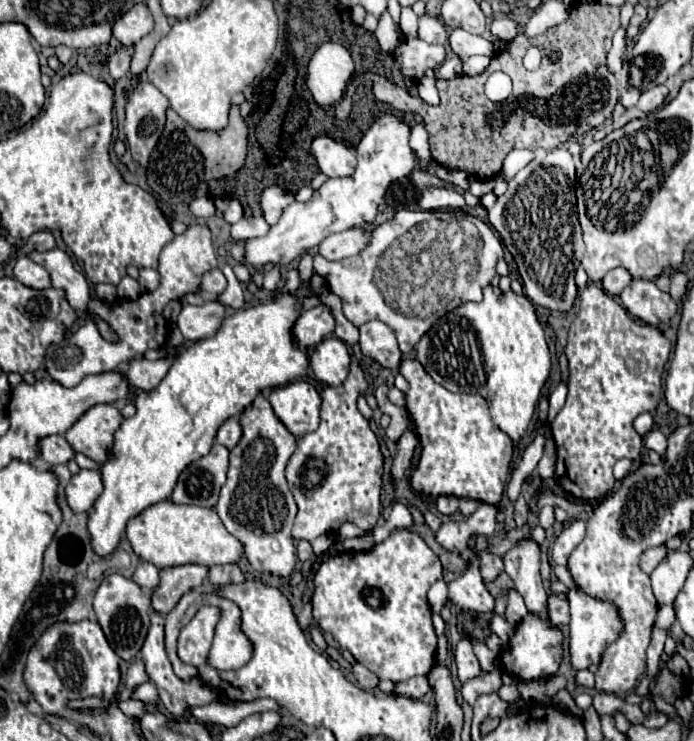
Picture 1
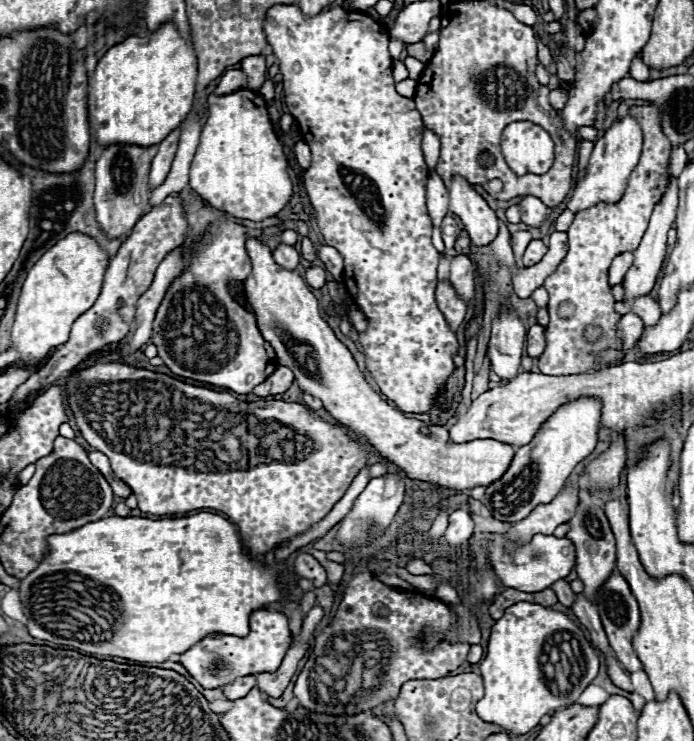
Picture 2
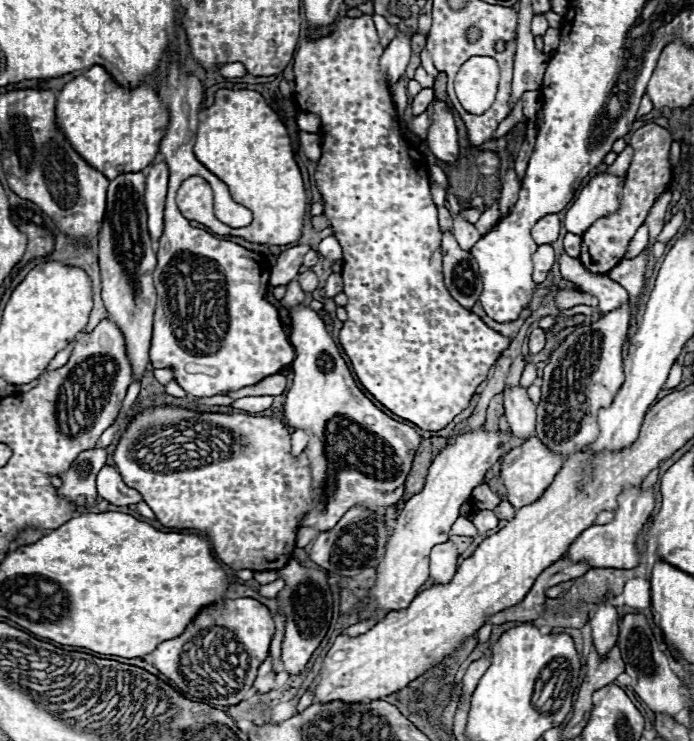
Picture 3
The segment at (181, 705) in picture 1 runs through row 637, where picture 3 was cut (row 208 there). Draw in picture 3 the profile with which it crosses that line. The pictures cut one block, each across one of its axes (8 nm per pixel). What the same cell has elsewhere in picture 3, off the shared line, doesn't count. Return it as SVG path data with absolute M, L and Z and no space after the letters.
M158 162L152 166L148 180L146 180L146 192L144 202L148 210L148 230L152 238L160 238L164 230L164 200L166 200L166 188L168 188L168 166L166 162Z

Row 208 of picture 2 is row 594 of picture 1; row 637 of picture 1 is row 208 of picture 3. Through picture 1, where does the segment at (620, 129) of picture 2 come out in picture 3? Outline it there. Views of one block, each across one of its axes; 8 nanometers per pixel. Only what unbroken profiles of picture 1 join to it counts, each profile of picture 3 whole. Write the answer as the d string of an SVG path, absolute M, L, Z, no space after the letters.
M610 172L596 174L576 196L574 204L566 212L564 226L568 232L582 236L594 220L610 216L618 210L622 202L624 176L614 176Z

